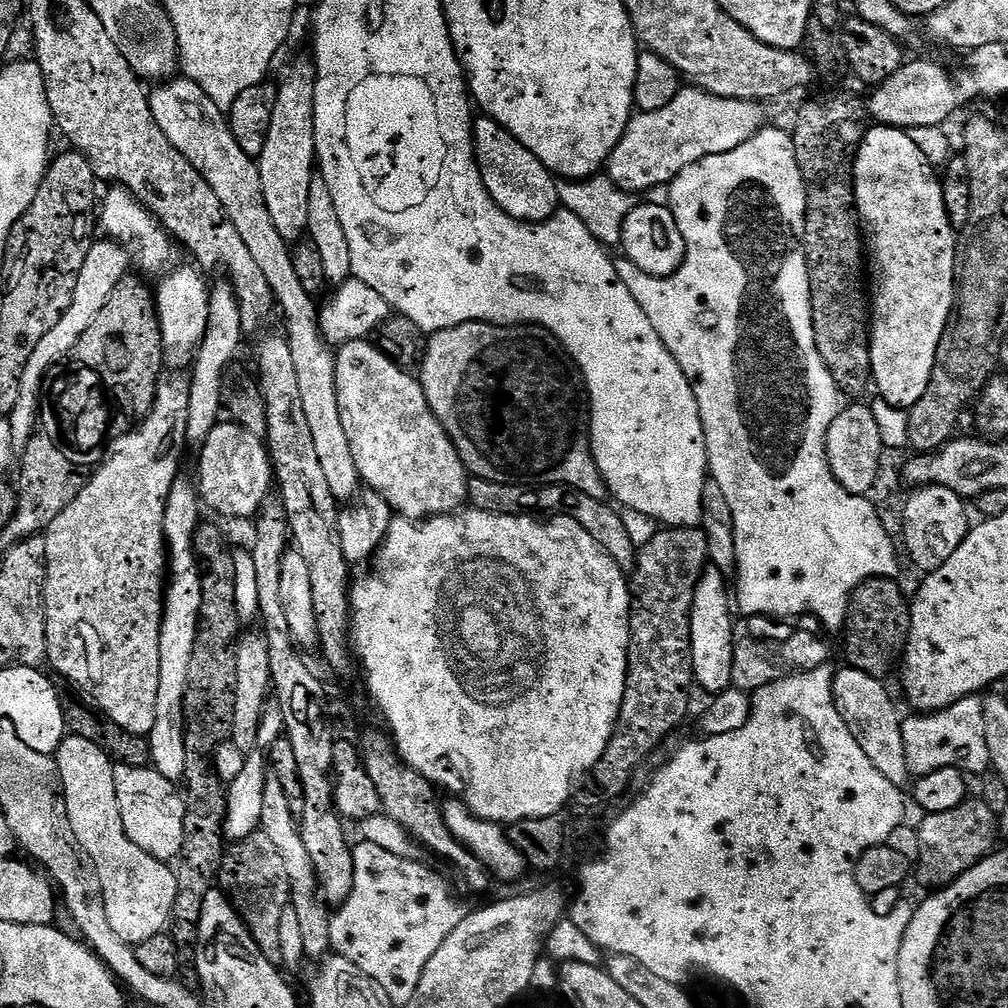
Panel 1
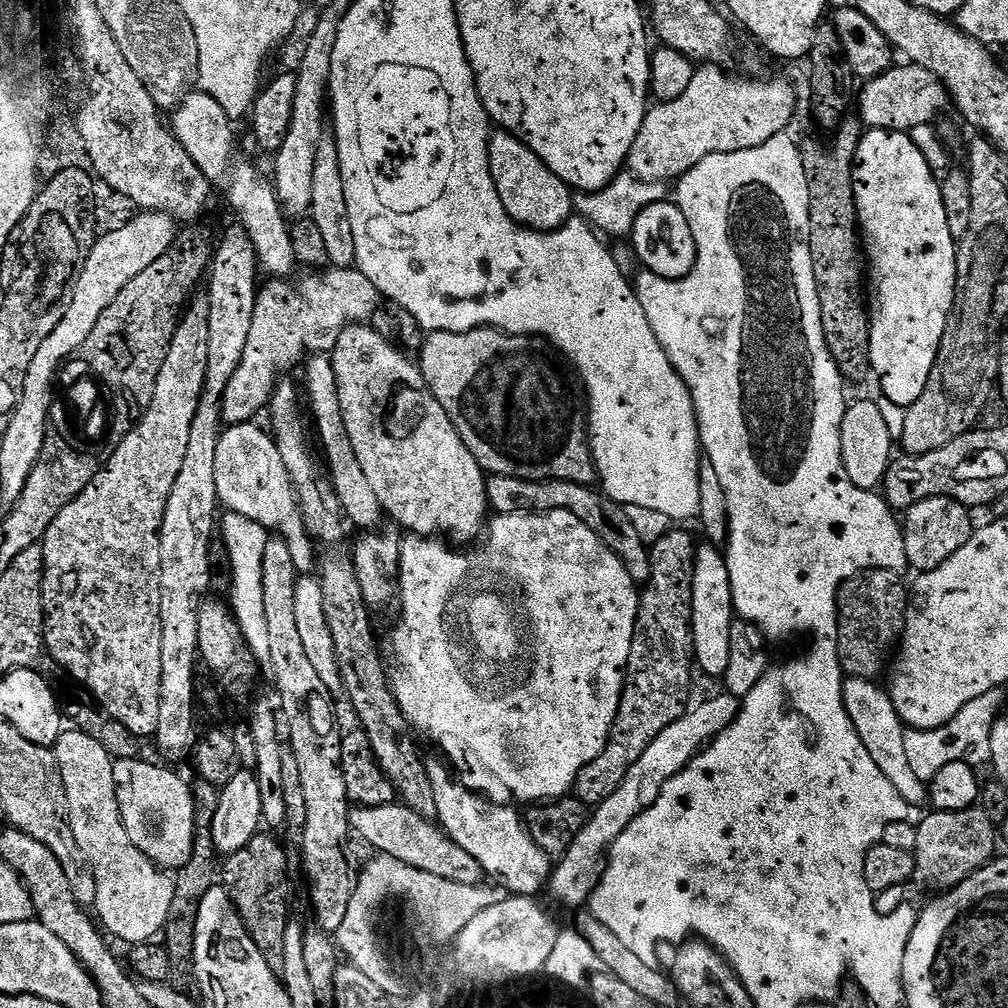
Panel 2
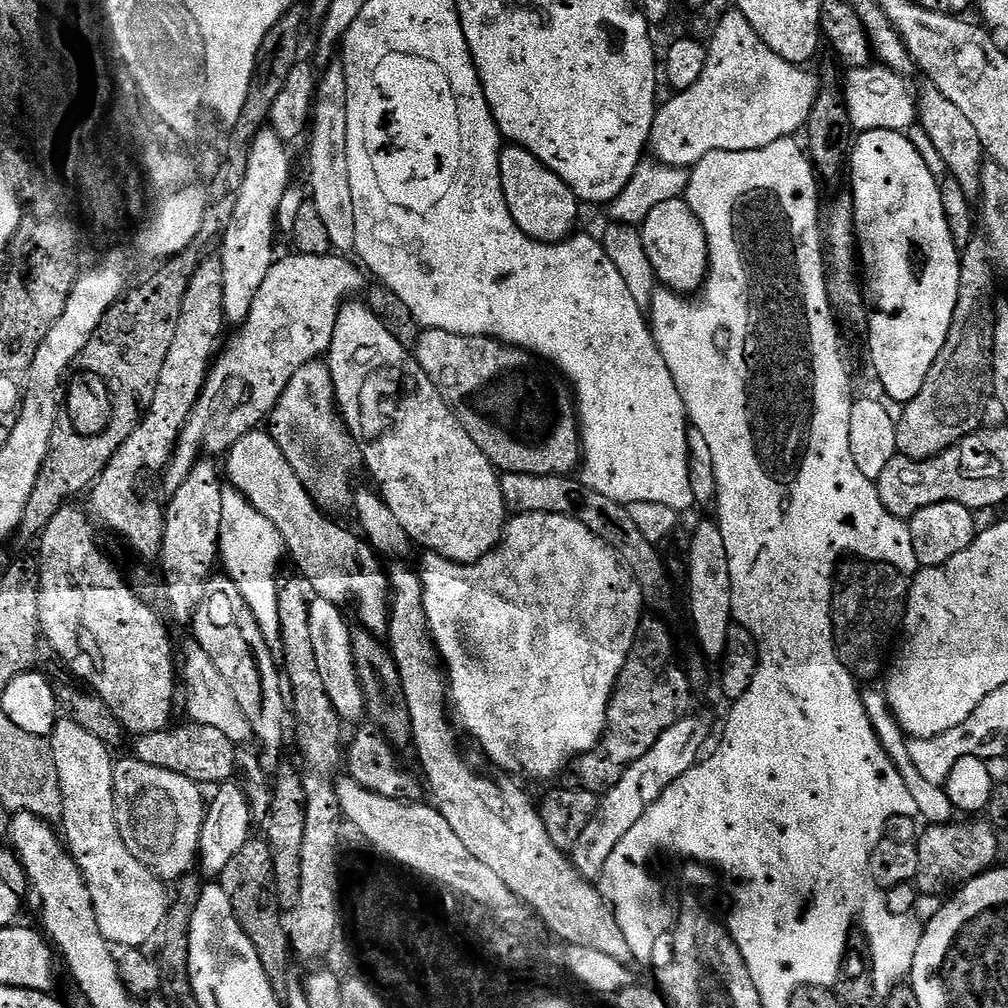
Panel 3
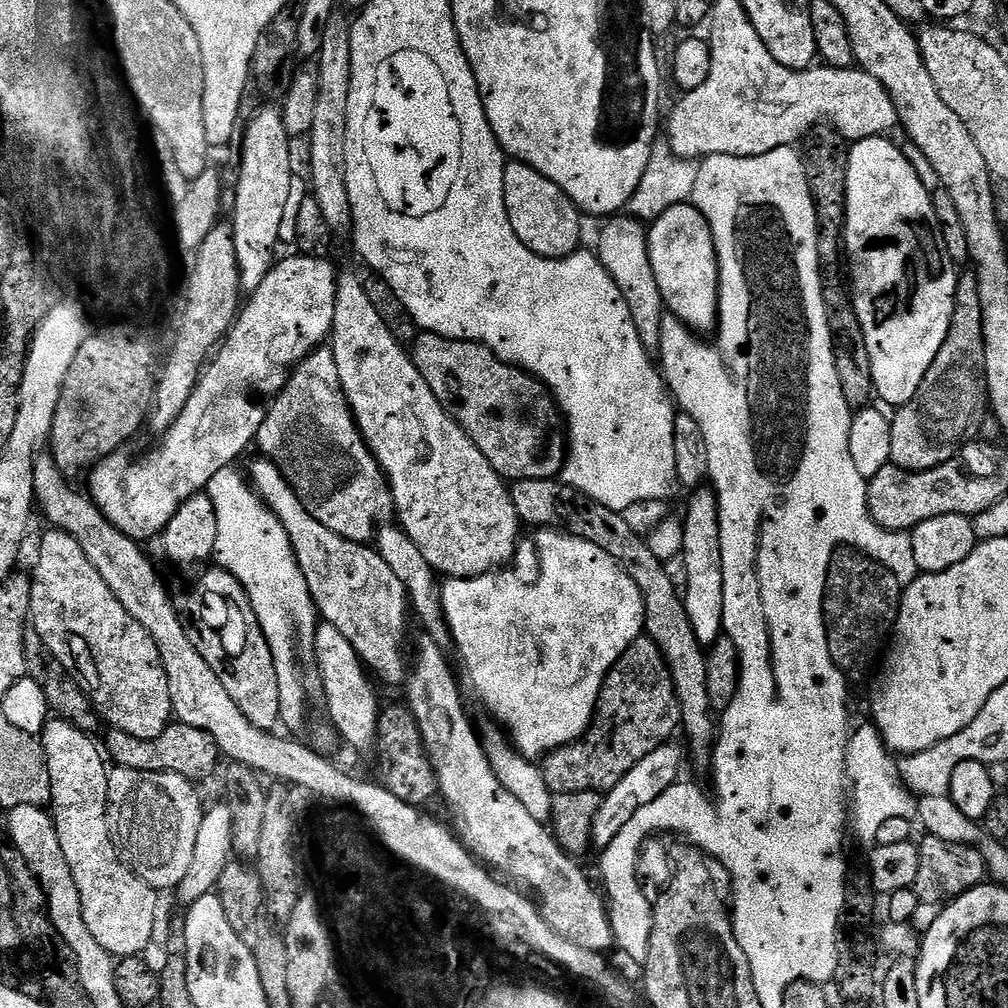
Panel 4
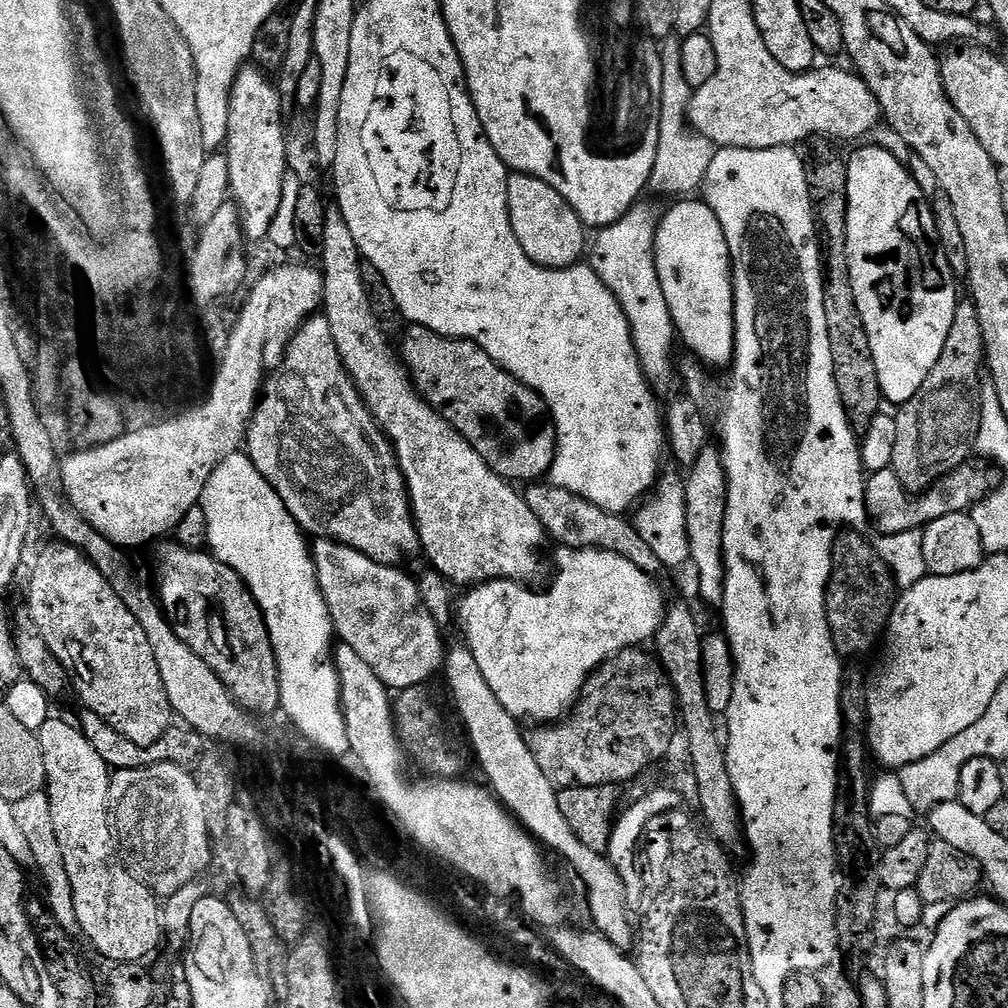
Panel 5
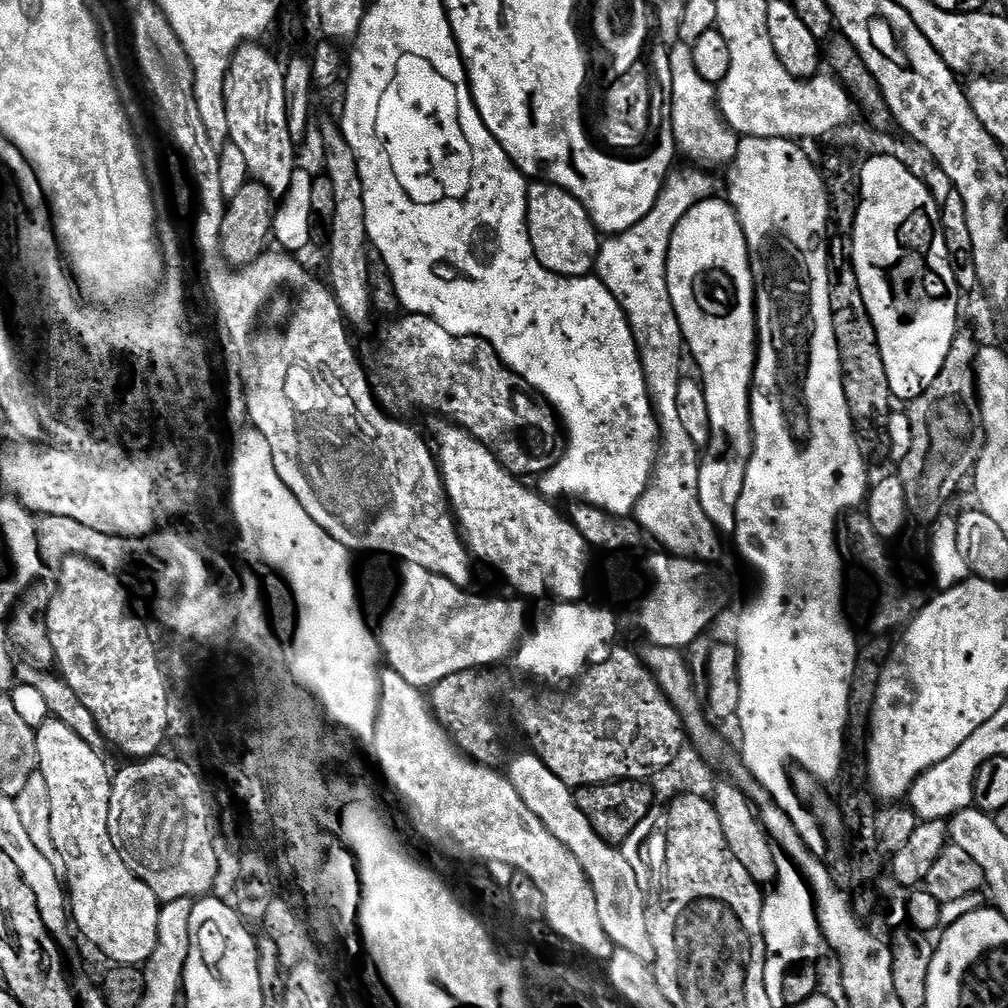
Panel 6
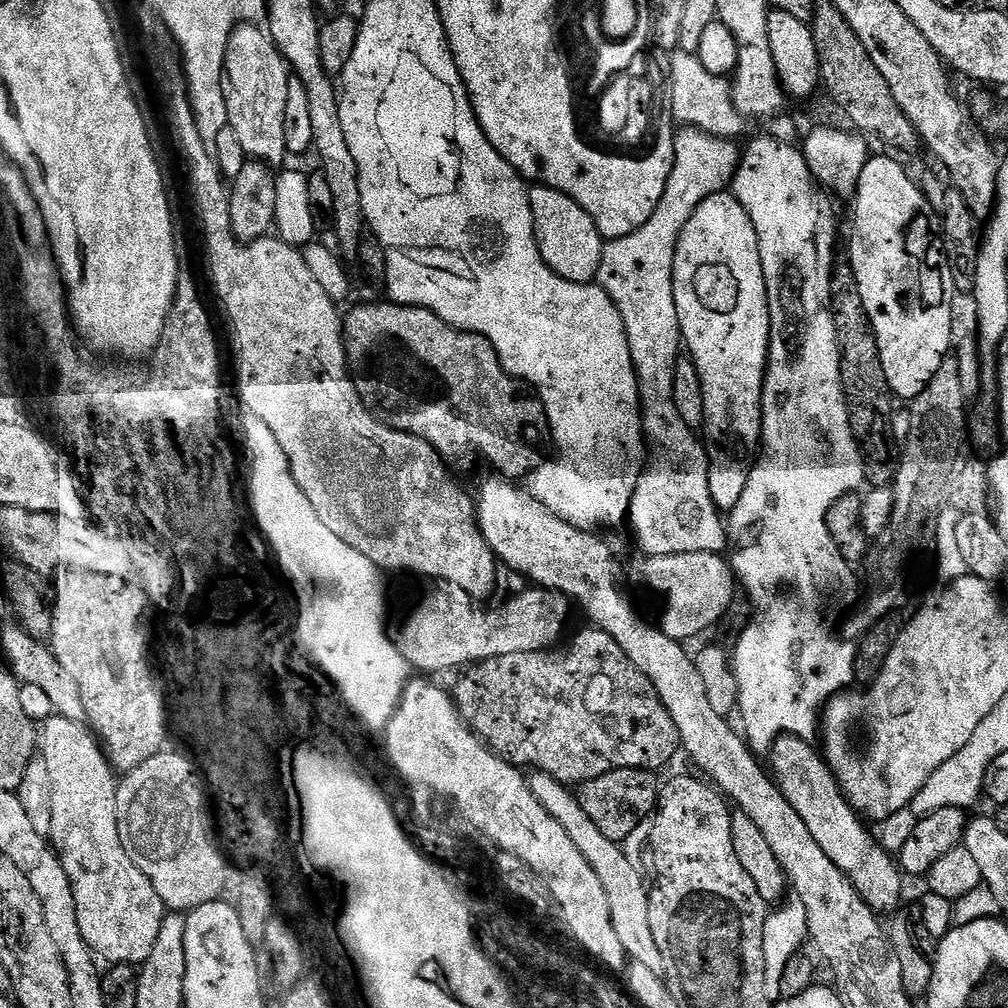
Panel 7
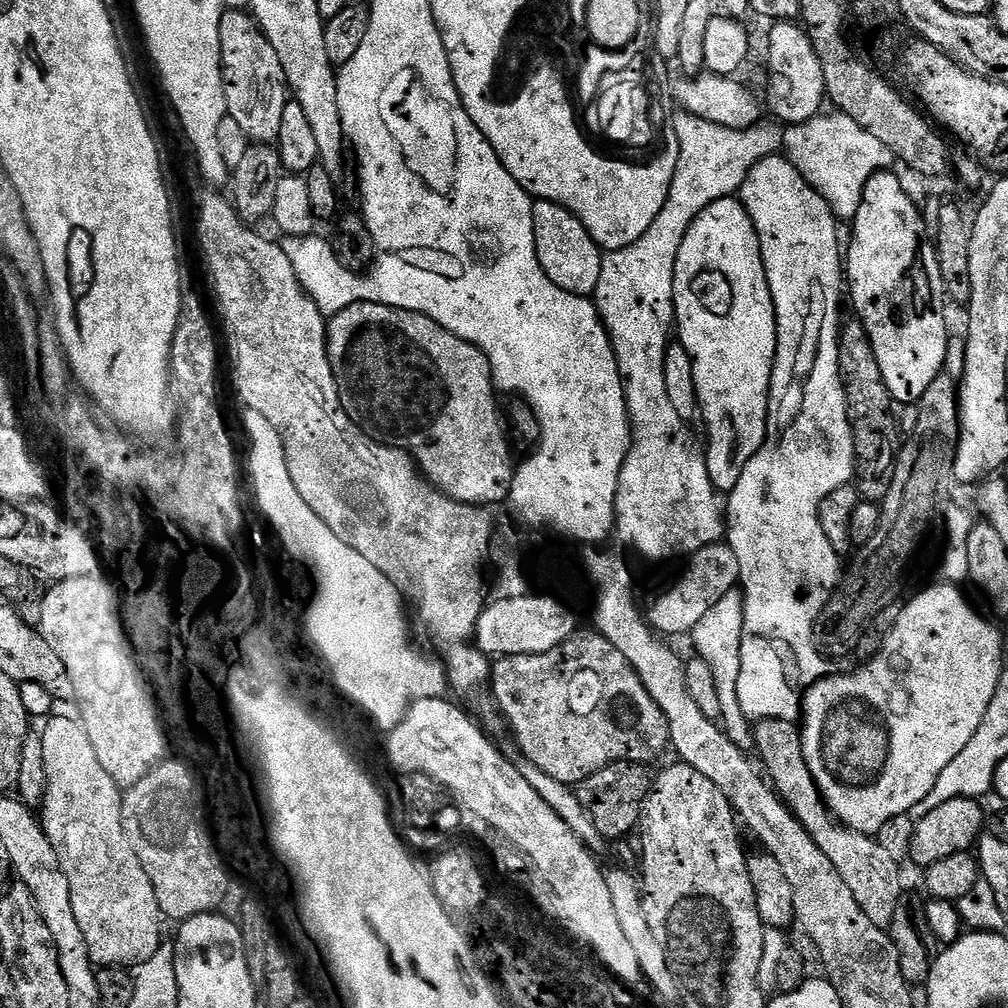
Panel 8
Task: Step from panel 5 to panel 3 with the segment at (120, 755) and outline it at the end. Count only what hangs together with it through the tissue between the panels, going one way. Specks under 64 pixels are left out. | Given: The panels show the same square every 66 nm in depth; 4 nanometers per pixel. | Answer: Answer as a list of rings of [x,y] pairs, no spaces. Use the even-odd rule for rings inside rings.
[[[186,723],[185,728],[169,726],[163,732],[151,732],[145,736],[137,735],[135,759],[146,762],[146,766],[158,766],[174,774],[182,774],[201,786],[227,784],[237,775],[237,744],[226,738],[215,727]]]

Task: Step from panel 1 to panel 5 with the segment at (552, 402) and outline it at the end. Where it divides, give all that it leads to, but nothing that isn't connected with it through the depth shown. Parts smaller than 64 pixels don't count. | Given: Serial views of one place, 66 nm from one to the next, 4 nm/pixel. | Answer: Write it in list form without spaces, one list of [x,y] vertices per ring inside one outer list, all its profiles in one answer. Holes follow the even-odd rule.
[[[409,327],[402,356],[419,389],[436,406],[449,404],[456,412],[489,420],[500,431],[502,472],[513,482],[536,482],[547,477],[558,451],[558,429],[540,393],[529,388],[491,356],[483,344],[439,336],[428,328]]]

